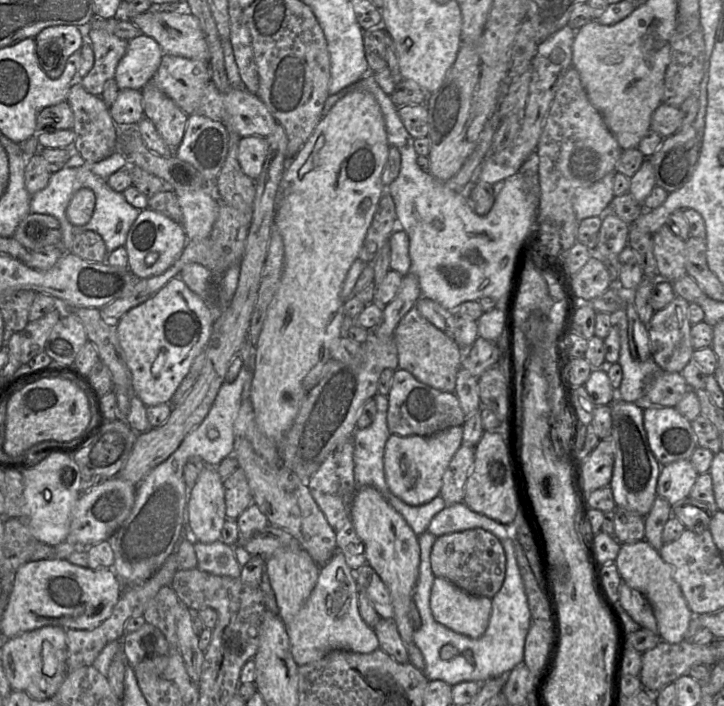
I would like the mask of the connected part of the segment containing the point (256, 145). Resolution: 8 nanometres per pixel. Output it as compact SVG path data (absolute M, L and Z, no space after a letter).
M244 136L239 139L237 159L241 170L255 180L261 170L266 156L266 140L261 136Z

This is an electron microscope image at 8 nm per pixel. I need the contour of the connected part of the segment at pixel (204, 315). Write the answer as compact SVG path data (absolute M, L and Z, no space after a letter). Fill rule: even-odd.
M179 276L117 321L117 337L131 373L133 391L146 407L171 403L193 360L206 347L213 323L206 303Z

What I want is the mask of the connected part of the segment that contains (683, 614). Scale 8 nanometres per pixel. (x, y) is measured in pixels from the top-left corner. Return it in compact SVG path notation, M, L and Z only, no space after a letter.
M646 540L621 544L615 565L623 582L642 593L651 604L658 624L658 634L662 641L671 644L684 641L689 623L694 615L672 576L671 568L663 561L659 551Z

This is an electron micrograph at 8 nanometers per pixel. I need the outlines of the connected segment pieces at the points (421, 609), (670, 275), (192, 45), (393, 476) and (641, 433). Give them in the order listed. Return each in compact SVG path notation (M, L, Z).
M427 531L418 536L420 566L413 603L420 614L421 627L414 631L413 642L424 657L424 675L429 681L442 680L454 686L466 681L483 683L502 674L509 674L523 663L526 636L532 623L512 539L509 537L500 540L506 555L506 576L501 589L492 598L489 625L485 633L477 639L456 633L438 623L433 617L430 594L435 575L430 564L430 553L435 540L435 535Z
M667 225L653 234L653 252L659 279L673 283L687 275L685 240L675 235Z
M155 6L129 20L153 38L165 54L208 62L209 51L197 19L190 12L171 12Z
M453 426L430 436L390 434L384 447L383 467L389 490L404 503L418 506L440 493L442 476L462 445L462 426Z
M616 398L610 404L612 429L610 440L614 444L614 467L609 487L617 508L624 508L646 517L657 494L657 481L662 465L651 451L643 424L644 409L636 403Z

